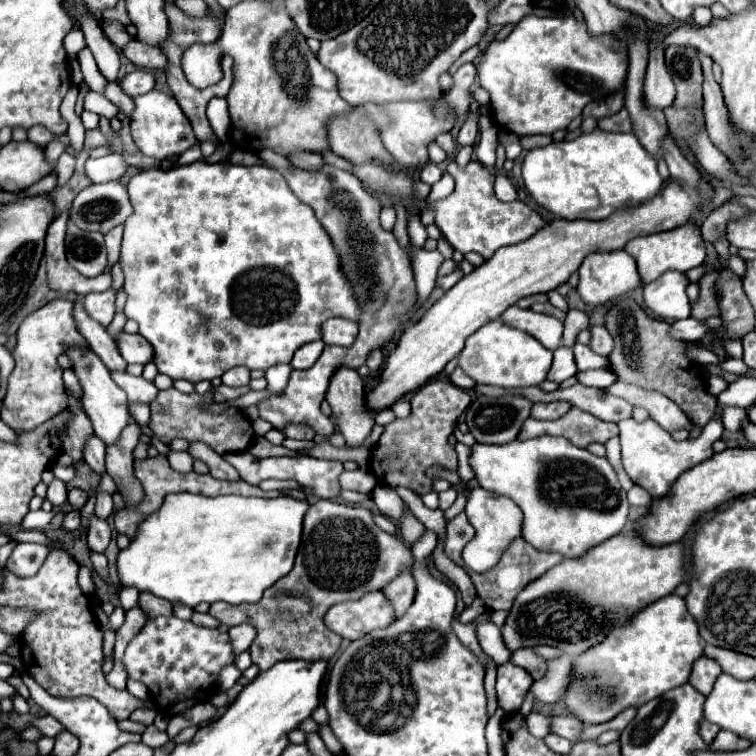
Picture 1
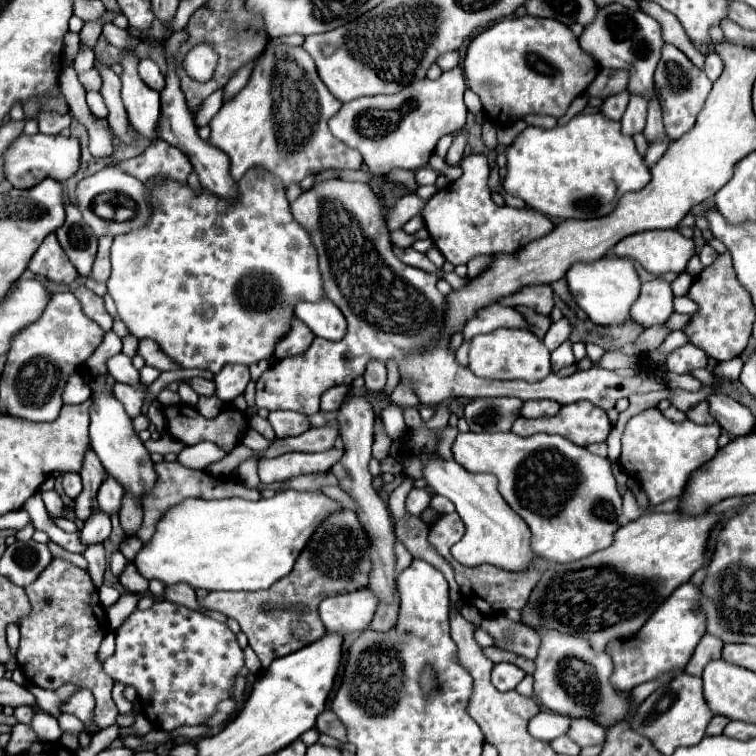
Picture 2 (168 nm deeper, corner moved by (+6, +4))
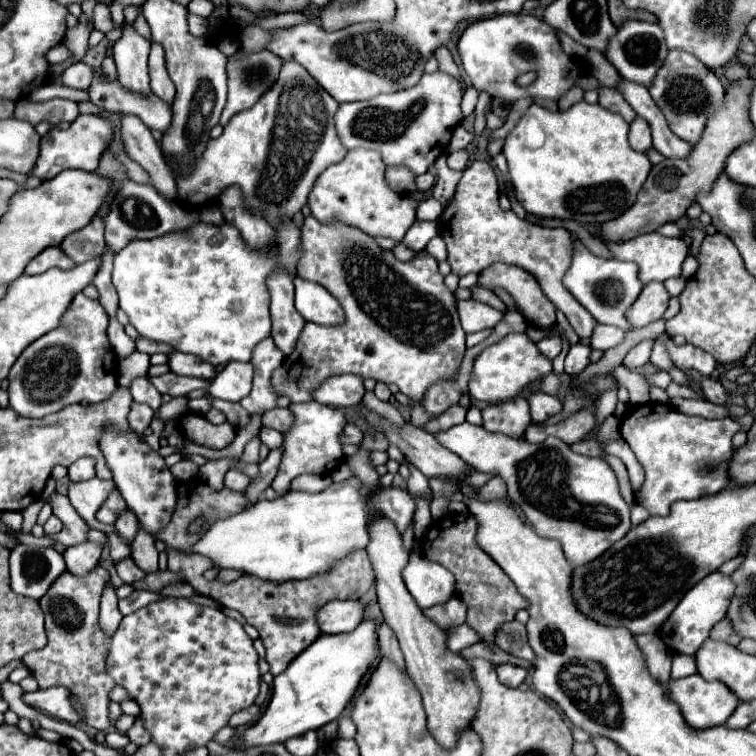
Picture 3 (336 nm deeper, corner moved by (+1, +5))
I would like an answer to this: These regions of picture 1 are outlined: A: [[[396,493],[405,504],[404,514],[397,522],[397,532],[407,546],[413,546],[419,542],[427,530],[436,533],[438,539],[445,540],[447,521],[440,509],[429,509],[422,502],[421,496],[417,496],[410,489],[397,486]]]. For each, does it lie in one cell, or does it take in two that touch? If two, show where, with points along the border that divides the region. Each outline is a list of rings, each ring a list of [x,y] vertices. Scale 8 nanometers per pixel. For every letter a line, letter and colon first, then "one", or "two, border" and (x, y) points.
A: two, border (405, 506), (409, 508), (426, 530)

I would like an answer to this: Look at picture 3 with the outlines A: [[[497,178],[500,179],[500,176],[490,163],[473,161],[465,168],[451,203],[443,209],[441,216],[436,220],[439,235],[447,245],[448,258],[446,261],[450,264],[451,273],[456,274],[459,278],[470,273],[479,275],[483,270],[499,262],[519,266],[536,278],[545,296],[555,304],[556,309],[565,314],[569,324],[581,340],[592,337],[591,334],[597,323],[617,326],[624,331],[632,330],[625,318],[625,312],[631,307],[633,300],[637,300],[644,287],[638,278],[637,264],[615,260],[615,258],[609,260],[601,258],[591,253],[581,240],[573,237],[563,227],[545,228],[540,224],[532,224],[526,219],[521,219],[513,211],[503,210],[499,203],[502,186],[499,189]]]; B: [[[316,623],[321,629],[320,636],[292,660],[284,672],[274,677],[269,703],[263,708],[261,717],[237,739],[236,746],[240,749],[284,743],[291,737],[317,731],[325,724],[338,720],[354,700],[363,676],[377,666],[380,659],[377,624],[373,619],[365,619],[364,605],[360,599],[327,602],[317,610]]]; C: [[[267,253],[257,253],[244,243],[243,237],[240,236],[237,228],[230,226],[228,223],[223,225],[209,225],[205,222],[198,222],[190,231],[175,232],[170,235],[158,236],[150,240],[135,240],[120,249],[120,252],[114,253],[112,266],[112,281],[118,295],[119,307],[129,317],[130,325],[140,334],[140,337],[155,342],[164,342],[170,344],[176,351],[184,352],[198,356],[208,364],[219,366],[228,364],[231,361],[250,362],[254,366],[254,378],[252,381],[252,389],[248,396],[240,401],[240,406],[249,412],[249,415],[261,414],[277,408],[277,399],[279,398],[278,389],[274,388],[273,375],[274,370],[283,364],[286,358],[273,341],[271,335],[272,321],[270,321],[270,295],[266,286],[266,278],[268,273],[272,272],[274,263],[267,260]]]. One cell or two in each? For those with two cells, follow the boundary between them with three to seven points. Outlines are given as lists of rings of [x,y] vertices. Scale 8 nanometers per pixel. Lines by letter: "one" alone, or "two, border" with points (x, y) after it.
A: two, border (573, 237), (571, 261), (562, 275), (562, 285), (598, 322)
B: two, border (364, 618), (348, 632), (321, 633)
C: two, border (269, 336), (265, 336), (253, 348), (250, 361)

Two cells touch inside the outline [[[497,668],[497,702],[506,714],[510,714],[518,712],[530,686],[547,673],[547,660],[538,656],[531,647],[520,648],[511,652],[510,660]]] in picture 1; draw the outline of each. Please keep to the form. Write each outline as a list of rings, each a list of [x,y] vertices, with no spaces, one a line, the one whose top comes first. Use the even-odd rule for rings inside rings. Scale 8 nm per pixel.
[[[531,647],[520,648],[516,652],[511,652],[510,662],[528,671],[534,681],[541,679],[547,673],[547,660],[538,656]]]
[[[507,661],[497,666],[496,696],[506,714],[518,712],[534,679],[528,671]]]

